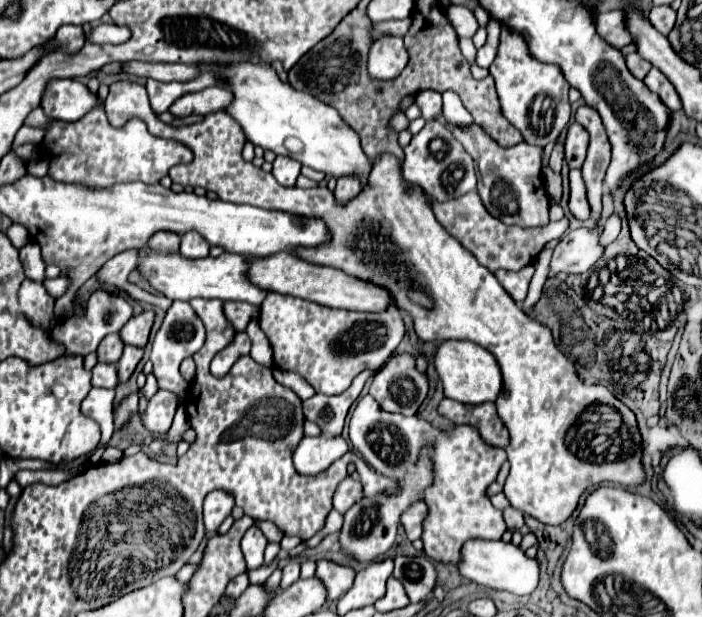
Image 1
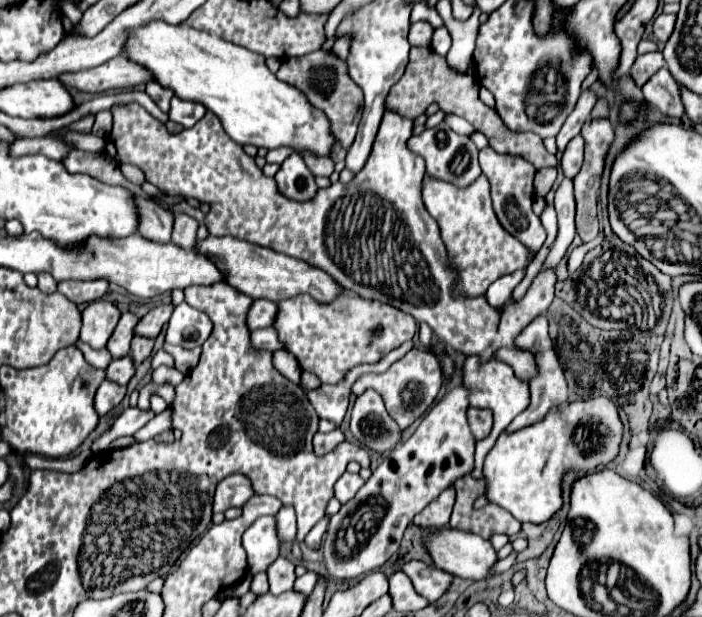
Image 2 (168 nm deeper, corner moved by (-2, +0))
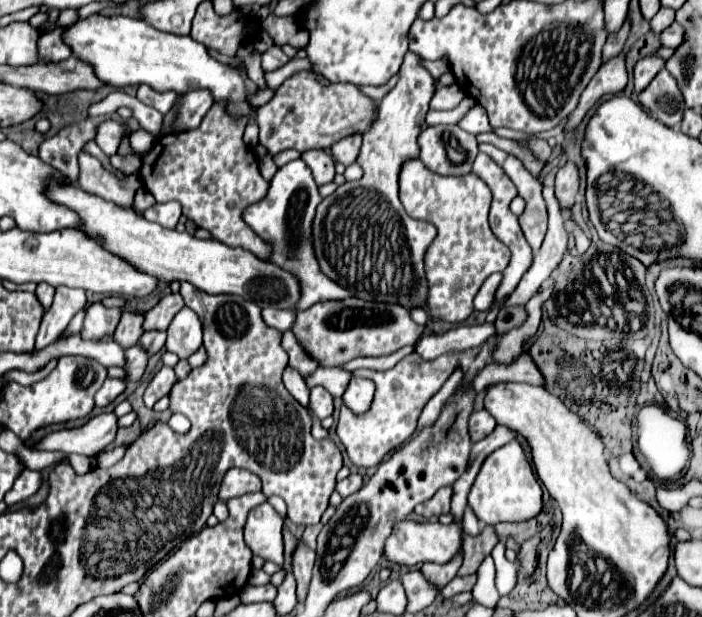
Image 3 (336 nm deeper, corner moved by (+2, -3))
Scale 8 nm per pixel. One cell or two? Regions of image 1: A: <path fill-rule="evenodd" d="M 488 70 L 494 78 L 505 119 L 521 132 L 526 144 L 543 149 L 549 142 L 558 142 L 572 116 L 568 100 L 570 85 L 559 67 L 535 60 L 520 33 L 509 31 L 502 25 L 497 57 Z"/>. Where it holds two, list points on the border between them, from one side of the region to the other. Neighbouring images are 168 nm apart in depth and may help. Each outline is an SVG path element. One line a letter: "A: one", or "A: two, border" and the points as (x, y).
A: one

